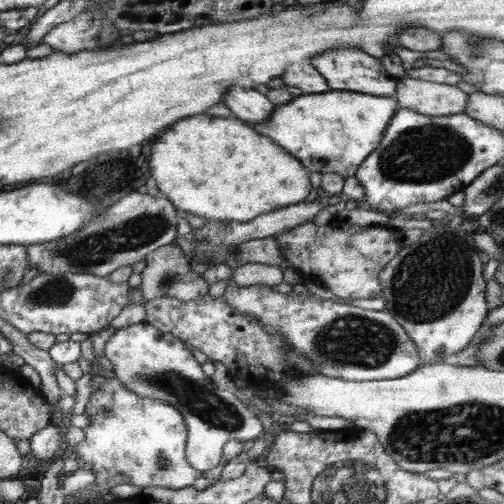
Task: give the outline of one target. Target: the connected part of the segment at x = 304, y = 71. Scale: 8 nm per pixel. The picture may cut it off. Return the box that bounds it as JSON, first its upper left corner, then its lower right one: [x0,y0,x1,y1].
[281,63,331,94]

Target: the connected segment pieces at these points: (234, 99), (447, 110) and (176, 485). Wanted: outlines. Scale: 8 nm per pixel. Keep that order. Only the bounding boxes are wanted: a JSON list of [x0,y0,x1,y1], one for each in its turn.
[[224,86,275,124],[395,76,470,117],[74,373,206,491]]

